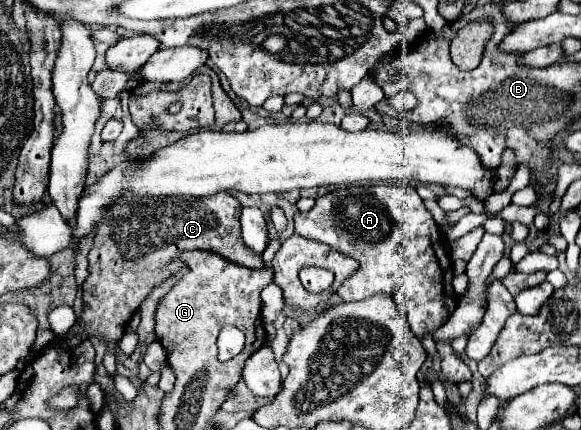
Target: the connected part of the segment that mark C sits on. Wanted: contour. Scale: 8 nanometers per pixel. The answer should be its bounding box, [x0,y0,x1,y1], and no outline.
[61,192,265,346]

